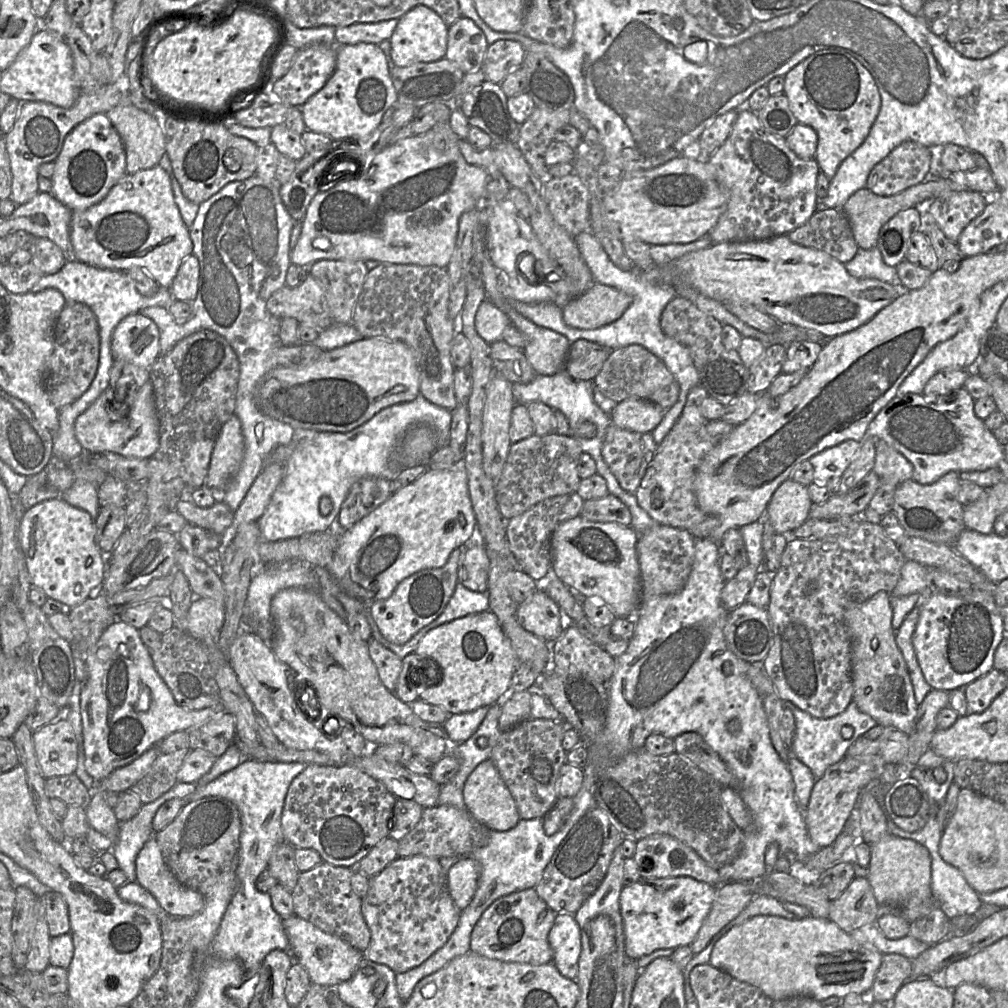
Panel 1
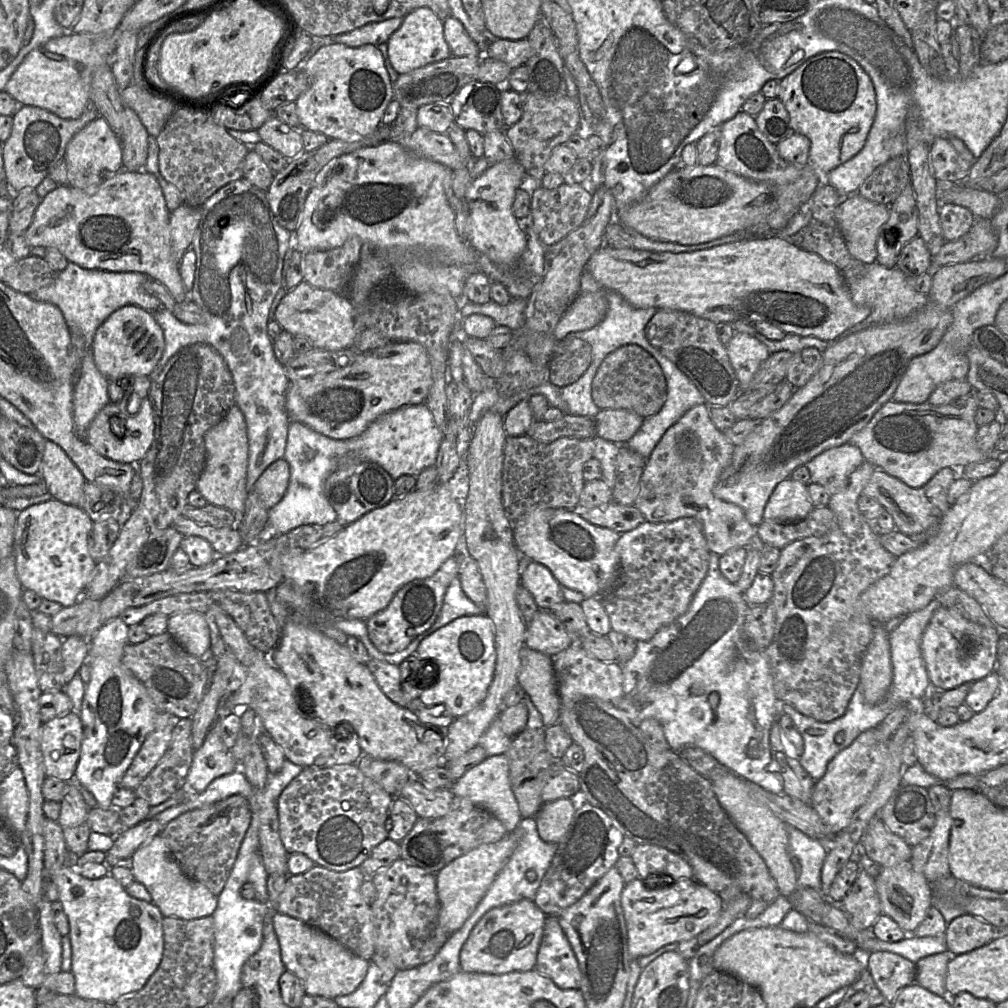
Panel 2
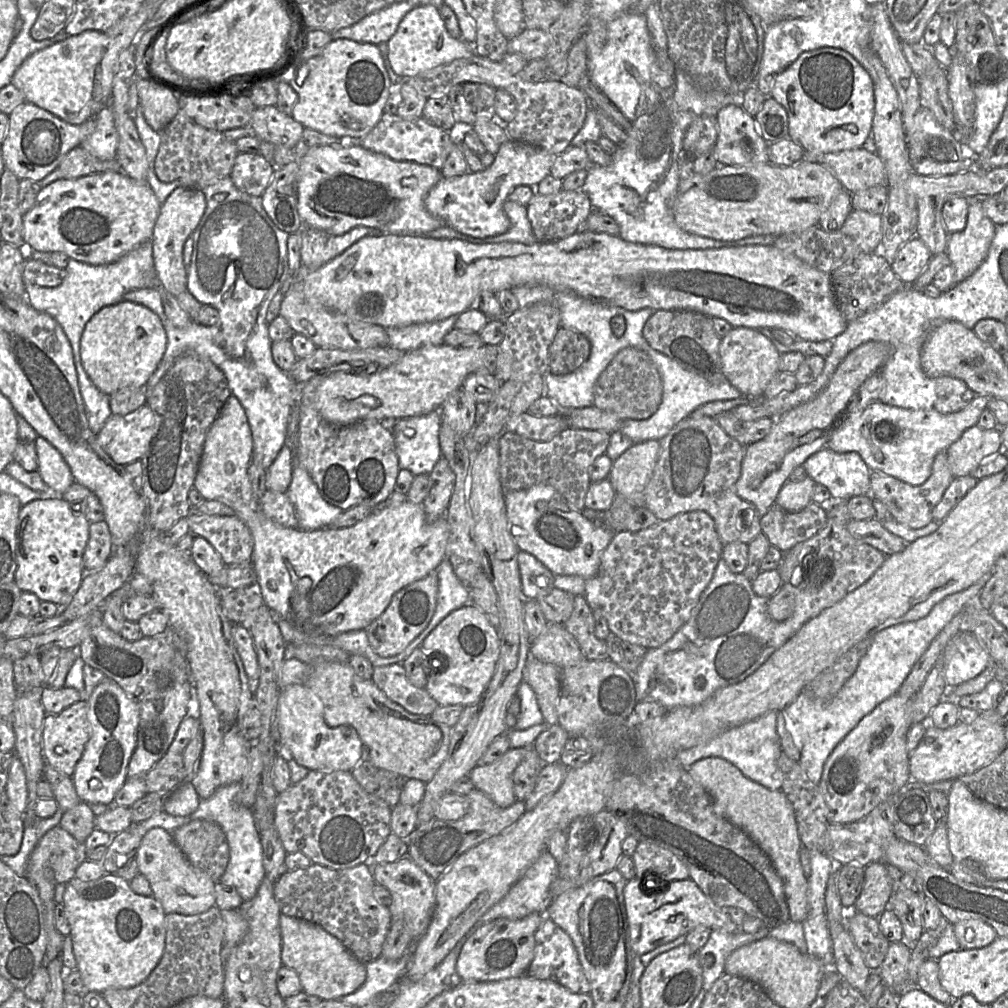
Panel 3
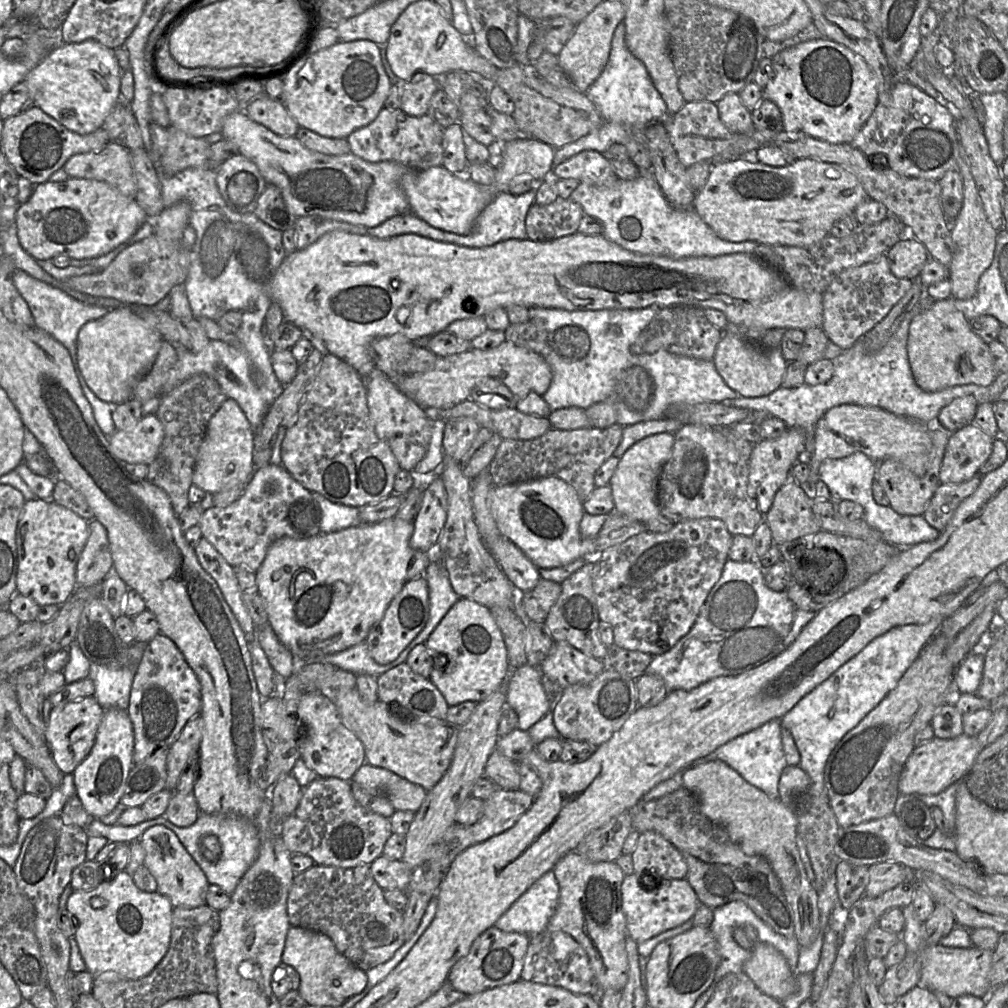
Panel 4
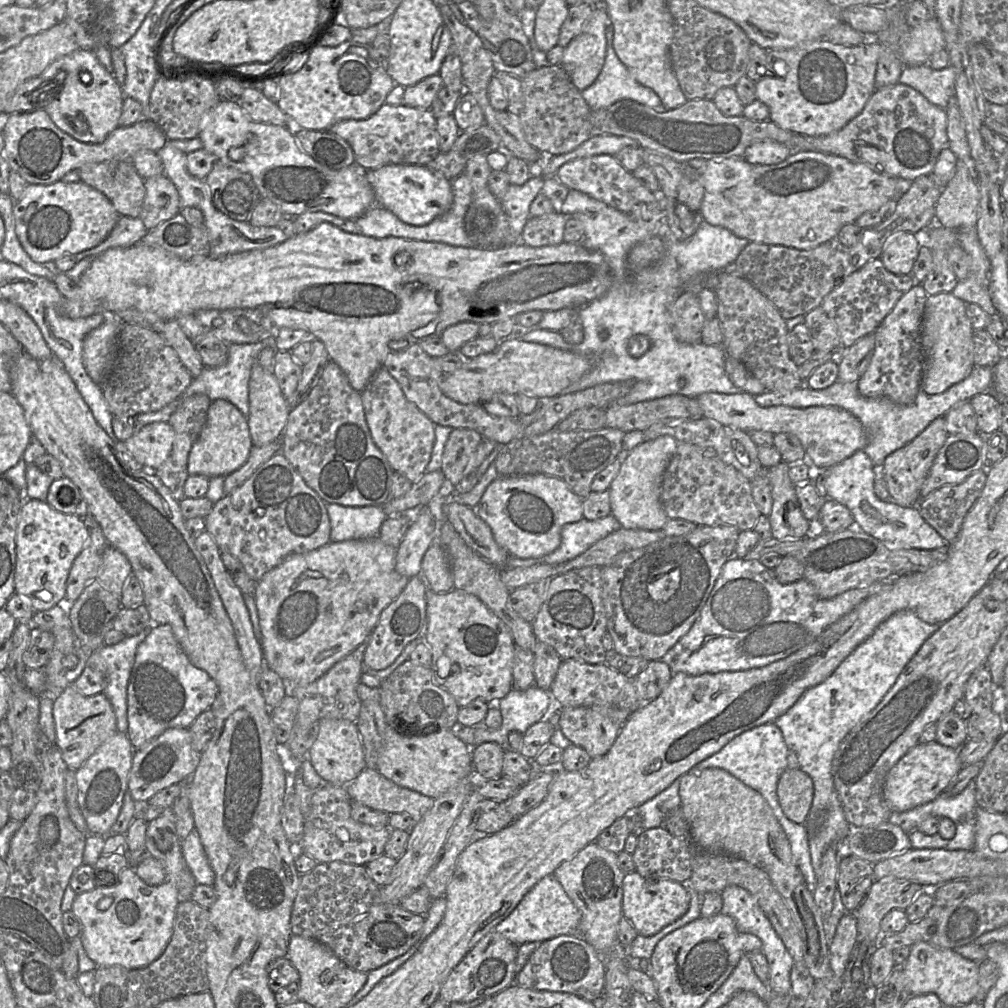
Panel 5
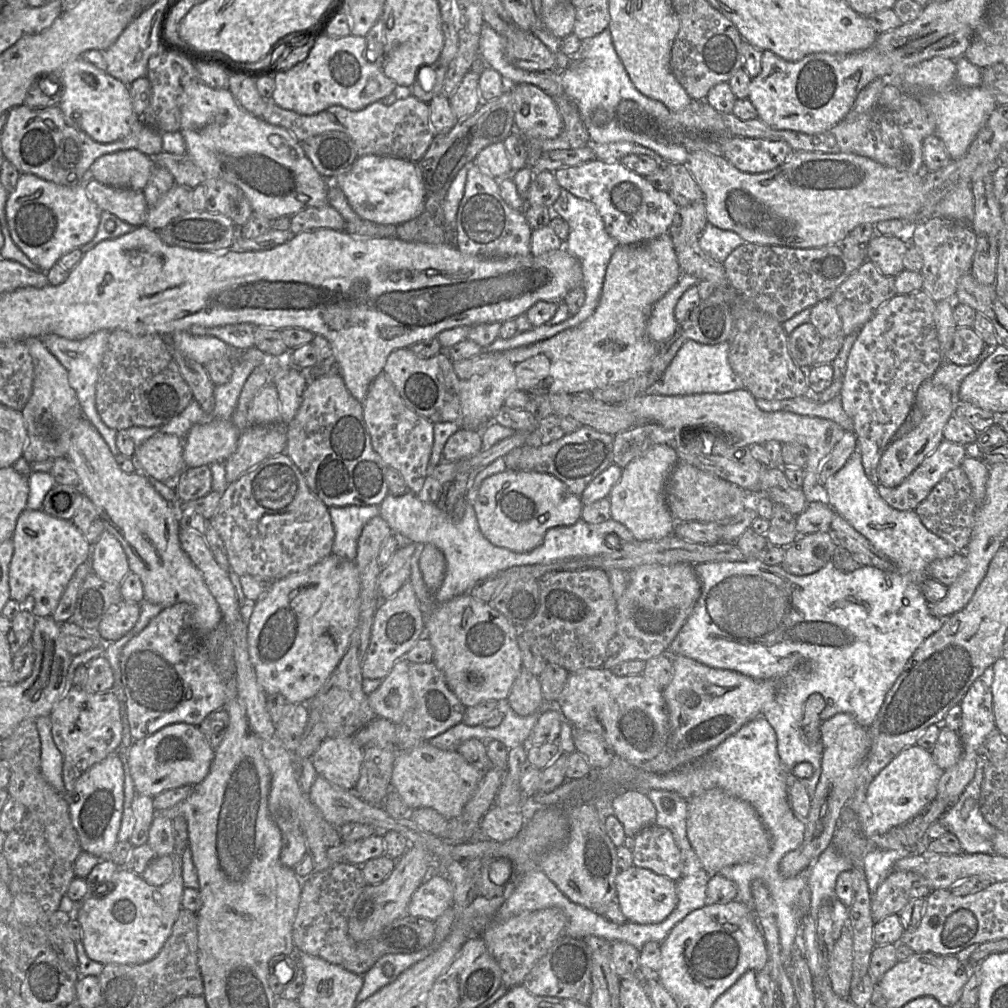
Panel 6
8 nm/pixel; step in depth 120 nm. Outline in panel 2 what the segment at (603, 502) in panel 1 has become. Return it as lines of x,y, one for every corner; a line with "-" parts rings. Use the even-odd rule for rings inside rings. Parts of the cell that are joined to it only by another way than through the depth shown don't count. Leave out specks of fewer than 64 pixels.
614,501
589,510
580,510
578,506
573,512
595,526
618,534
630,532
646,521
634,505
623,506

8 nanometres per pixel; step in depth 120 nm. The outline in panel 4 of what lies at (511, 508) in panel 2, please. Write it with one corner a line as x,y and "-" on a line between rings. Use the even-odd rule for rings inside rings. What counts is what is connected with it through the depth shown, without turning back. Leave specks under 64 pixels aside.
615,423
607,428
588,427
576,430
551,428
532,440
501,441
488,470
493,486
523,483
538,478
558,477
570,485
584,502
595,488
594,475
622,440
623,427

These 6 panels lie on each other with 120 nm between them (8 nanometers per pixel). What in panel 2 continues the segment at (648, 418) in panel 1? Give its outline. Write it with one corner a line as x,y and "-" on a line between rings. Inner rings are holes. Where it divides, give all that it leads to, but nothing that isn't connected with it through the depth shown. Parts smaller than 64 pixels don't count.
604,409
594,417
596,436
619,445
639,430
644,418
625,409

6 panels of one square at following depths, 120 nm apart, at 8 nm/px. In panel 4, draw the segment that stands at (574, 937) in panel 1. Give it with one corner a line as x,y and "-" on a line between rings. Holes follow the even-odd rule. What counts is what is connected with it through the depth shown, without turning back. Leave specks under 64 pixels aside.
553,931
551,934
532,935
525,953
520,979
550,986
558,986
574,994
598,997
600,987
591,969
583,947
569,934

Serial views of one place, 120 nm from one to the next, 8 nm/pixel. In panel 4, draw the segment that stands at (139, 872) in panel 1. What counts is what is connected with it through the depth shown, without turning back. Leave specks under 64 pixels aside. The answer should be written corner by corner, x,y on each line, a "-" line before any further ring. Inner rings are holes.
163,825
148,828
139,838
145,850
143,865
157,882
157,892
167,897
173,908
196,908
206,905
209,882
177,835

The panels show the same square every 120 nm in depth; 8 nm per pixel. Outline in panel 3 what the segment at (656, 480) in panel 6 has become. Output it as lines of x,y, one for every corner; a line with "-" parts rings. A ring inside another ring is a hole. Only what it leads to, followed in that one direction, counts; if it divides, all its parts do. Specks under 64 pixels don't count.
648,440
633,444
613,462
608,476
616,494
625,497
635,508
645,506
644,490
652,476
660,452
659,440

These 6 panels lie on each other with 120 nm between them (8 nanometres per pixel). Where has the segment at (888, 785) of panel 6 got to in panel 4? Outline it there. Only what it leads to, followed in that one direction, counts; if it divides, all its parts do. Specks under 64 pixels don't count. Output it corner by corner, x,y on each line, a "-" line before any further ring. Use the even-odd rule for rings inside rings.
965,733
950,739
938,737
916,746
901,772
898,789
900,794
934,795
951,784
964,779
982,750
977,738

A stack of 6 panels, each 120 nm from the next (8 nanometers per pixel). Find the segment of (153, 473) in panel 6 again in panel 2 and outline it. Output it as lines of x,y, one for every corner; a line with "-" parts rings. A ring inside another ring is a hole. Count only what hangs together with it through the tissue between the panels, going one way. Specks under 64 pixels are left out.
124,396
117,403
109,402
89,425
86,441
102,456
125,464
137,464
148,452
154,439
153,409
148,397
141,400
136,414
127,411
131,396

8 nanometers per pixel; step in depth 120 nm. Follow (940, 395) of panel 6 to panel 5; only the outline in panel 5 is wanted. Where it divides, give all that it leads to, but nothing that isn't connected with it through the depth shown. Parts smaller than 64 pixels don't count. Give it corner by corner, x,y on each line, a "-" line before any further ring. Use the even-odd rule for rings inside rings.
940,416
933,420
914,440
885,458
884,479
891,502
902,507
917,506
920,501
920,489
948,435
945,416

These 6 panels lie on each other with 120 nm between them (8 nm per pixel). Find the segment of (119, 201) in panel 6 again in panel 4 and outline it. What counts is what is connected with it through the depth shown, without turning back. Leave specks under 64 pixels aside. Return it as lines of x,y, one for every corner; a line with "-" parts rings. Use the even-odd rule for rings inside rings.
110,141
99,151
75,154
63,169
70,178
103,181
125,196
136,196
130,151
121,141

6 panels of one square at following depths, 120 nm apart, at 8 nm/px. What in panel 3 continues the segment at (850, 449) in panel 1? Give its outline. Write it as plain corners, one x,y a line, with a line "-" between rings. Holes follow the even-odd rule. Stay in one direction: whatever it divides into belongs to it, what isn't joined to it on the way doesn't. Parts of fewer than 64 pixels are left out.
824,447
802,465
808,476
830,491
832,500
870,495
870,468
856,451
838,453

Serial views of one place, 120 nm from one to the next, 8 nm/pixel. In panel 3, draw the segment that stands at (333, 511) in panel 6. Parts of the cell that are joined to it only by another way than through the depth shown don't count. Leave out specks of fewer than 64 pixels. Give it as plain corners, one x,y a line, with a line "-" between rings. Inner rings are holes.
299,465
293,467
287,495
295,508
298,528
302,530
327,528
343,513
323,499
308,472

